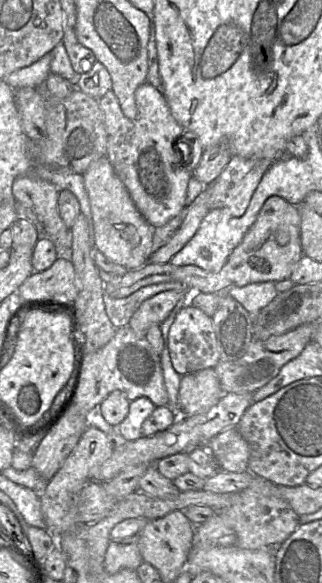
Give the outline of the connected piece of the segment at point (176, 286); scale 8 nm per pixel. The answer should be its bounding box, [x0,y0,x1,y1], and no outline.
[104,281,186,328]

